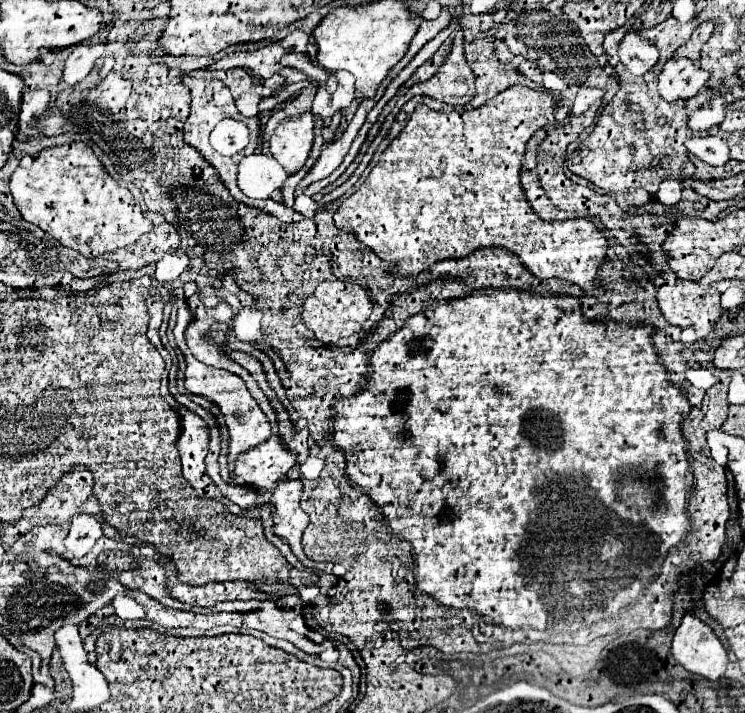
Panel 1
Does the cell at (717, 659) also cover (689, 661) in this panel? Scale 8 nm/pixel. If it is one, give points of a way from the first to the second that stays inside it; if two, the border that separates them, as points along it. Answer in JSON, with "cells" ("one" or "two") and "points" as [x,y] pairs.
{"cells":"one","points":[[703,663]]}

